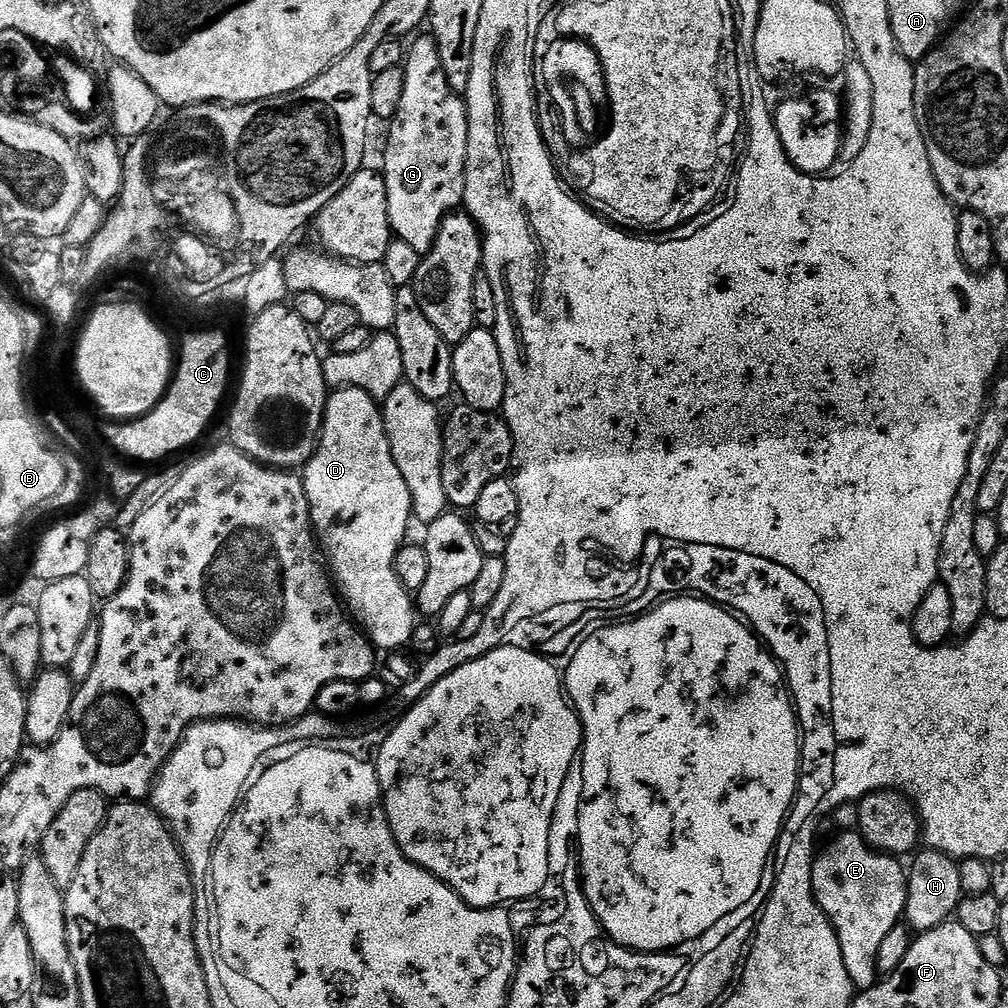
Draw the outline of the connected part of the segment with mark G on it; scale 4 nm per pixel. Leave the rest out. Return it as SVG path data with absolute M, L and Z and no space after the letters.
M417 35L407 49L404 63L406 90L402 90L402 102L398 102L398 114L387 125L388 145L384 148L384 181L390 226L395 239L400 240L415 254L428 252L434 246L434 238L442 222L464 202L464 175L468 157L468 106L446 82L442 70L442 58L438 58L438 46L431 35Z

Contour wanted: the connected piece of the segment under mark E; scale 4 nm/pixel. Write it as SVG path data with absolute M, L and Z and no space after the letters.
M841 831L833 844L815 853L812 862L812 896L818 906L828 916L828 923L834 926L838 934L838 946L842 946L842 962L846 962L846 974L850 974L853 989L863 990L872 988L878 982L876 959L878 950L890 930L901 923L906 906L908 893L908 874L897 857L889 856L886 852L878 852L871 848L859 831Z

